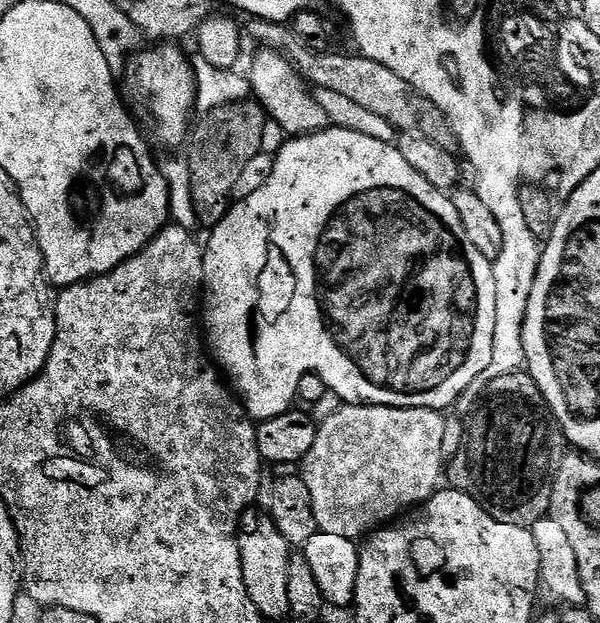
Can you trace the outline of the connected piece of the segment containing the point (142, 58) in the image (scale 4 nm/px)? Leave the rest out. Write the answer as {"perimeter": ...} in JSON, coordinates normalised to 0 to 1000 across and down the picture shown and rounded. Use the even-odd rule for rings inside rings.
{"perimeter":[[[265,71],[260,80],[238,77],[213,98],[208,112],[225,130],[225,138],[245,156],[252,189],[258,194],[258,215],[272,228],[292,234],[310,223],[320,201],[318,180],[327,175],[327,108],[312,95],[298,71]],[[313,201],[313,202],[312,202]]]}

